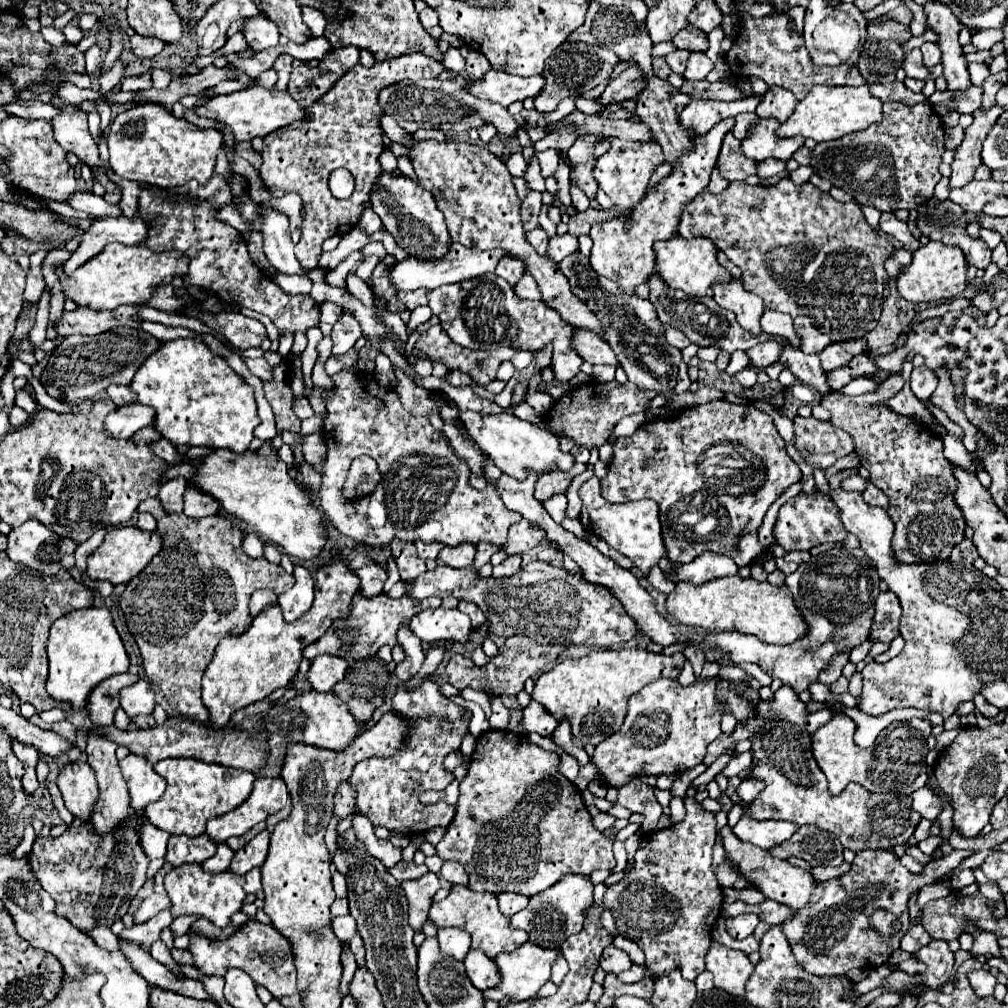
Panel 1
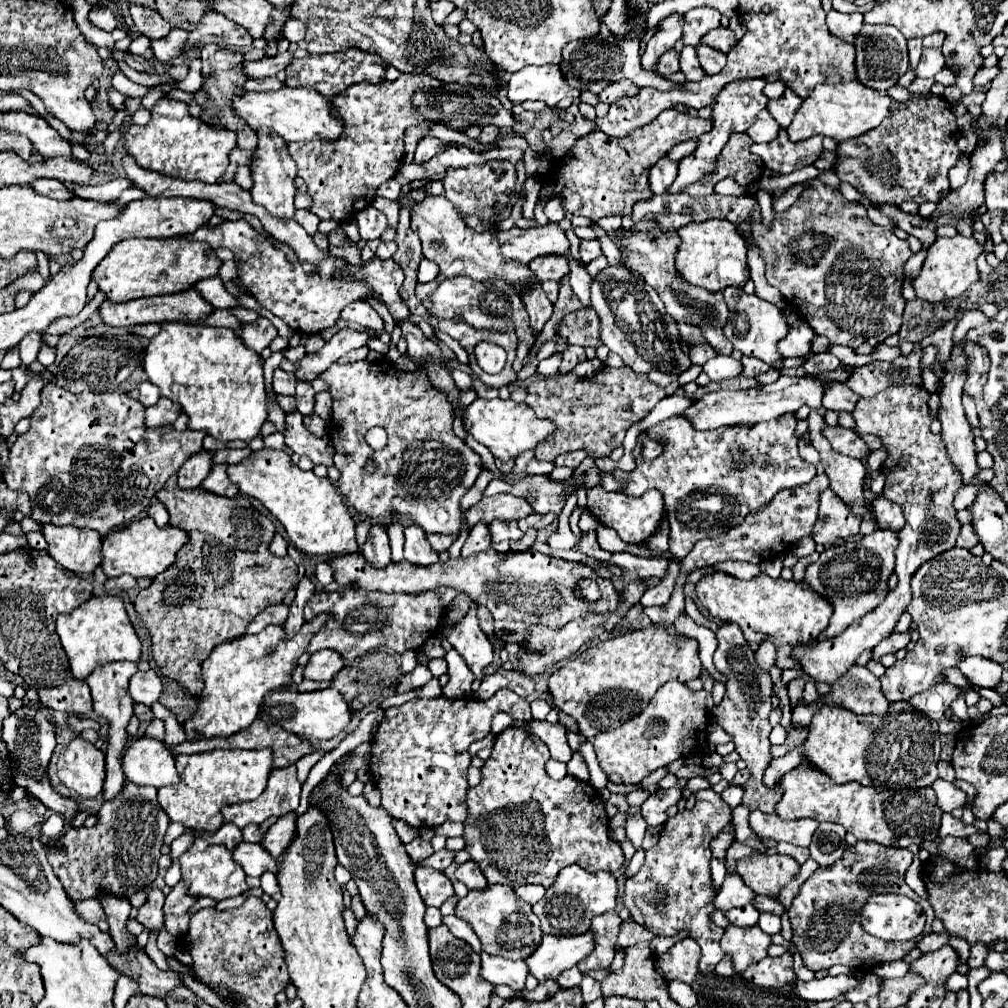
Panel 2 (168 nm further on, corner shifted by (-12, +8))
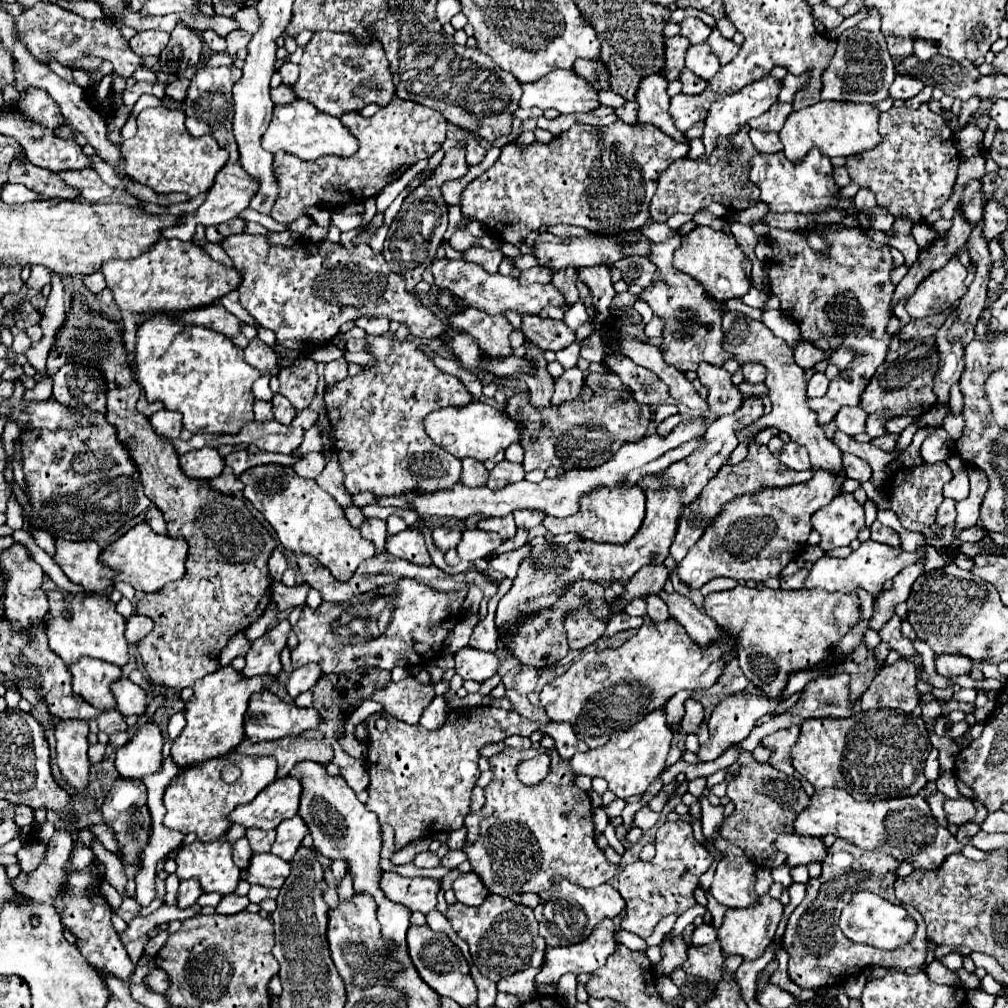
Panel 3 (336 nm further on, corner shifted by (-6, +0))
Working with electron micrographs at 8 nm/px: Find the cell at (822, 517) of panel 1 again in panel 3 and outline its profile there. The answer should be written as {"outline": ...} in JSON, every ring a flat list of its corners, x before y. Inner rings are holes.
{"outline":[[841,493,817,511,811,521,813,529,821,535,819,547,823,551,831,551,835,547,851,545,851,541,857,539,859,531,865,527,865,513,853,493]]}

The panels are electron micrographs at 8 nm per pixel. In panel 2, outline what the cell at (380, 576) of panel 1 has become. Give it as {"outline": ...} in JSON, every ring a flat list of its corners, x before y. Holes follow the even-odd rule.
{"outline":[[379,523,371,525,361,553,365,555,365,559,371,565,375,565,379,569,383,569,391,563,391,549,389,549,389,537,387,537,387,527,385,525,379,525]]}

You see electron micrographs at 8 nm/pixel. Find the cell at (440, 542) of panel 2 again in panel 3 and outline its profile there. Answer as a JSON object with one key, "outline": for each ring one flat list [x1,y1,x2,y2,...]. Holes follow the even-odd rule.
{"outline":[[437,527,433,529,433,543,439,551,449,551,455,549,461,541,461,529,457,527]]}

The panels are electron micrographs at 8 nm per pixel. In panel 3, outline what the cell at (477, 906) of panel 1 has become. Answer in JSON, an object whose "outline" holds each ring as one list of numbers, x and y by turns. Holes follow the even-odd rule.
{"outline":[[487,895,483,905,479,907,467,907,463,903,455,903,447,909,447,919,455,929,455,933,467,941,471,949,471,959,477,965,477,969,495,983,501,977,513,975,517,971,539,967,543,961,547,945,537,931,533,909,517,905,507,897]]}

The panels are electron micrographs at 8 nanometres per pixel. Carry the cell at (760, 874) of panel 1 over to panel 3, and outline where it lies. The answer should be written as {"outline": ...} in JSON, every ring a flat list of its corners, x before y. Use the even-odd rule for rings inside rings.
{"outline":[[723,857,717,863,711,893,727,907,749,907,759,901,759,895,755,893,755,881,757,877,749,865,749,859]]}

